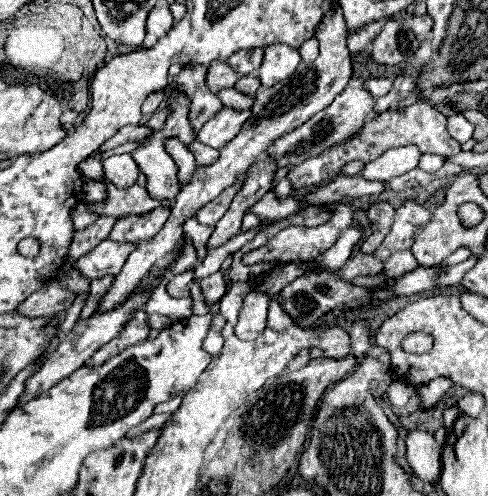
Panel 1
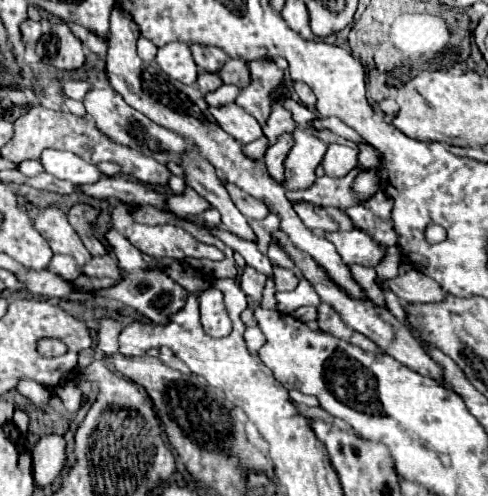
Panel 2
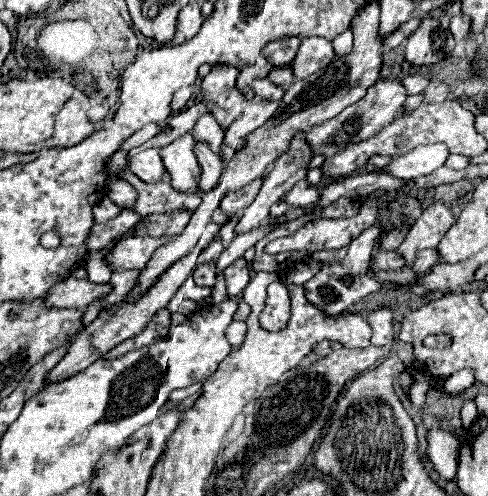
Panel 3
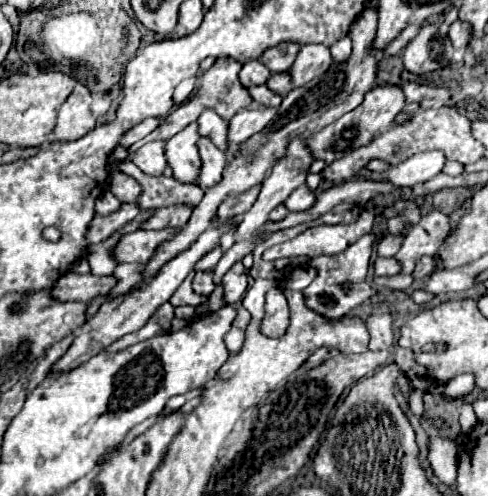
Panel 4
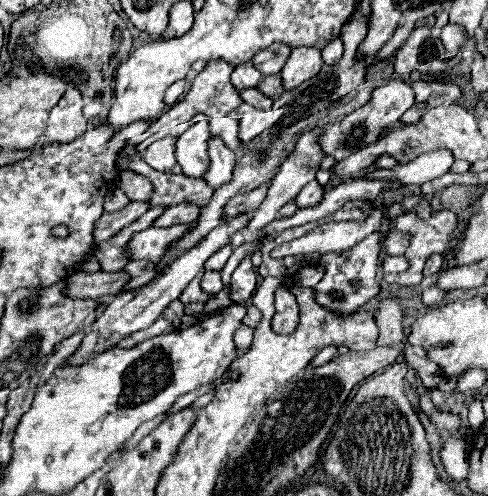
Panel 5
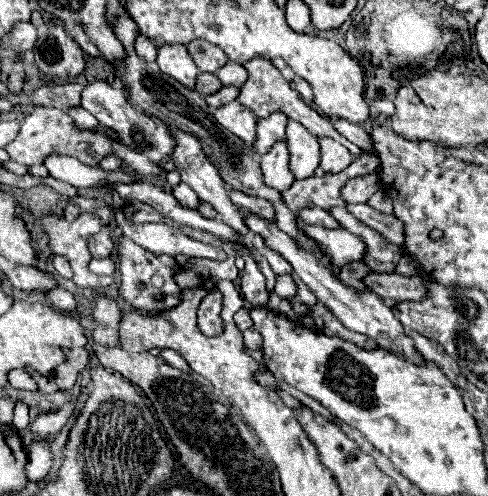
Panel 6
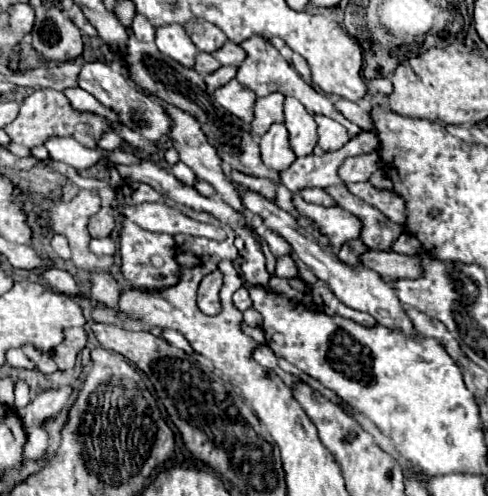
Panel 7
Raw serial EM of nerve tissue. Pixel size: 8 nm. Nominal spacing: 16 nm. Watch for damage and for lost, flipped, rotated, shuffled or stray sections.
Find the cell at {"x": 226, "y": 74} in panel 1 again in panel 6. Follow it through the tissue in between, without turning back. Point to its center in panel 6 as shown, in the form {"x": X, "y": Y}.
{"x": 232, "y": 74}

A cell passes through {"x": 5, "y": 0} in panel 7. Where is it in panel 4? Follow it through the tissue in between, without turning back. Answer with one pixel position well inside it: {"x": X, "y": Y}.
{"x": 479, "y": 2}

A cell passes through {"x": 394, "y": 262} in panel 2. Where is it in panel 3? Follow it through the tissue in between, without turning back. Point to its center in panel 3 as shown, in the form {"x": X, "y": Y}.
{"x": 97, "y": 270}

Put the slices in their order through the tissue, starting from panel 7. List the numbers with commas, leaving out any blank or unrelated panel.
7, 6, 5, 4, 3, 2, 1

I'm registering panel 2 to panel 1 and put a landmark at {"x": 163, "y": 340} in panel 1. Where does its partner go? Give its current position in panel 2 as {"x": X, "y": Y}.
{"x": 305, "y": 333}

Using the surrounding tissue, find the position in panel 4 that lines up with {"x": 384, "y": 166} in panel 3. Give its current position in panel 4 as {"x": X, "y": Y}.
{"x": 382, "y": 172}

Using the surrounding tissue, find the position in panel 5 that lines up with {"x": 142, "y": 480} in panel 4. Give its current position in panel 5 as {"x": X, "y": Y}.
{"x": 151, "y": 478}

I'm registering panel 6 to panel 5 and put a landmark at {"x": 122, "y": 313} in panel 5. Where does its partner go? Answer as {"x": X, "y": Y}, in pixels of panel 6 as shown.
{"x": 374, "y": 315}

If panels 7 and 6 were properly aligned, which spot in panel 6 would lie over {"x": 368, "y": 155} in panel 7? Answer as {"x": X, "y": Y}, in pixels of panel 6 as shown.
{"x": 369, "y": 176}

